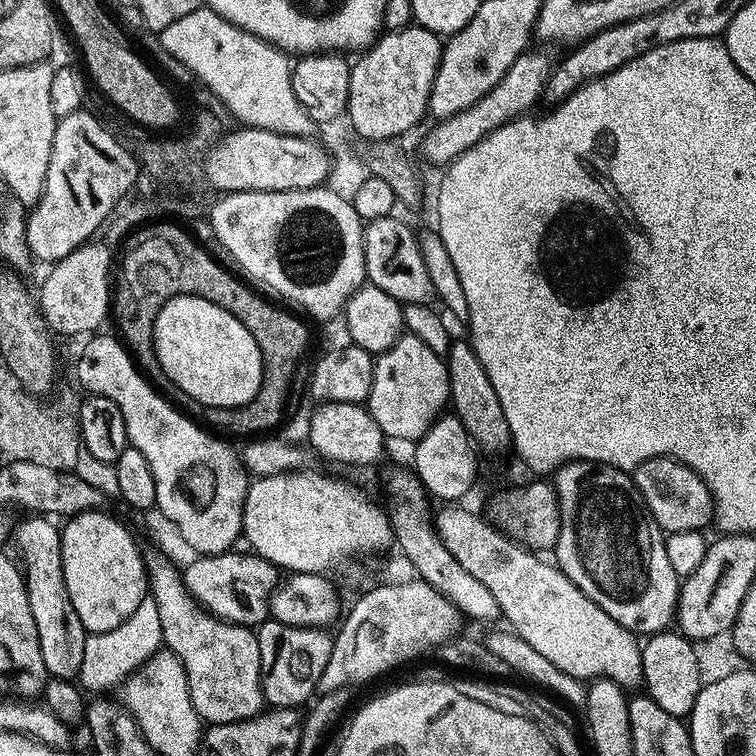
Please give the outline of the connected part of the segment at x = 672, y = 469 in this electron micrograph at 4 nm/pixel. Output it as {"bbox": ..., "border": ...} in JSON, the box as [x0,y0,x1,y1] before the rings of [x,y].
{"bbox":[634,456,713,533],"border":[[[671,456],[650,458],[635,465],[634,479],[644,504],[665,533],[682,530],[699,532],[707,529],[707,524],[713,519],[712,495],[708,493],[704,479],[693,468],[687,468],[679,460],[673,460]]]}

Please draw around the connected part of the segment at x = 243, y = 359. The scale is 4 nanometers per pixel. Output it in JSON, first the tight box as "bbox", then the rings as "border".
{"bbox":[150,294,264,410],"border":[[[185,294],[167,300],[158,314],[156,325],[152,327],[150,339],[156,343],[156,360],[161,370],[198,403],[231,410],[248,403],[258,393],[264,372],[264,359],[258,342],[239,316],[216,304],[211,298]]]}

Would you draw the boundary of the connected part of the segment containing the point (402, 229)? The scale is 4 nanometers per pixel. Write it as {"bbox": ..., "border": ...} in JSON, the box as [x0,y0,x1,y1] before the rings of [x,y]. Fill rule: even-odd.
{"bbox":[365,215,434,305],"border":[[[395,215],[371,221],[365,229],[365,267],[371,287],[381,288],[401,304],[427,305],[434,296],[434,285],[424,261],[417,233],[412,233]]]}

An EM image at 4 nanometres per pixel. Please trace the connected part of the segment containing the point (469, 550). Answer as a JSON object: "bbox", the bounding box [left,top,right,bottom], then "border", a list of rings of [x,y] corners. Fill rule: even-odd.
{"bbox":[438,506,645,690],"border":[[[448,506],[441,514],[438,522],[438,536],[442,543],[452,552],[452,556],[467,572],[474,574],[490,594],[494,594],[494,602],[498,602],[503,619],[508,619],[511,631],[530,646],[548,658],[554,666],[558,666],[566,674],[579,678],[603,678],[613,680],[625,690],[631,690],[645,683],[644,654],[637,633],[631,628],[619,624],[608,613],[603,603],[591,600],[566,573],[544,560],[539,560],[535,551],[521,546],[509,538],[499,527],[479,520],[472,512],[460,506]]]}

